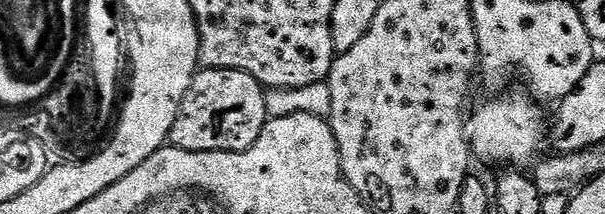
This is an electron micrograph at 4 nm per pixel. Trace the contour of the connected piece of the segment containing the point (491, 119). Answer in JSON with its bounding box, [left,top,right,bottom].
[467,94,546,165]

